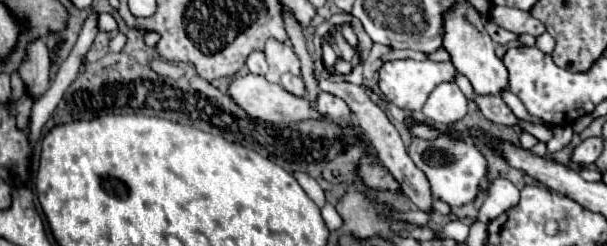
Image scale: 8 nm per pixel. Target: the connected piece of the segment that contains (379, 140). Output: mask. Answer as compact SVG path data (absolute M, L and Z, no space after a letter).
M316 72L316 80L318 80L318 88L320 90L326 90L326 92L334 94L334 96L342 98L348 104L348 108L352 110L352 114L358 118L362 130L366 130L366 136L370 138L370 142L378 150L378 158L384 162L384 166L390 170L390 174L398 180L398 184L404 190L404 194L420 210L430 210L430 206L432 206L432 194L430 194L430 184L428 184L426 174L420 168L416 168L416 164L412 162L412 158L408 156L408 152L406 152L406 148L404 148L404 144L400 140L400 134L396 132L396 128L392 126L392 122L388 120L388 116L366 96L364 88L356 86L356 84L350 84L350 82L332 82L332 80L324 78L324 76L320 76L318 72Z

